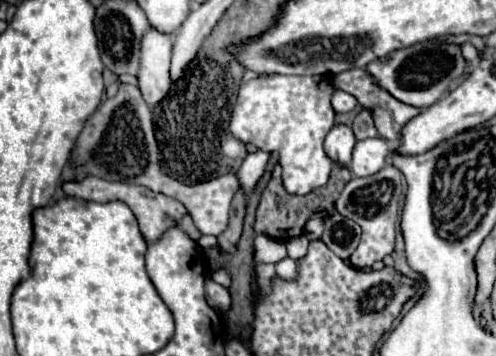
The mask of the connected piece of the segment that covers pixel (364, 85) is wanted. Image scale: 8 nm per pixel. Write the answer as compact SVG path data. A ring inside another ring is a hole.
M349 69L337 73L333 75L333 81L337 89L351 93L361 107L373 109L373 119L379 135L391 143L399 143L399 133L403 131L403 125L407 125L407 121L421 113L421 109L405 105L383 91L377 83L373 83L365 69Z

